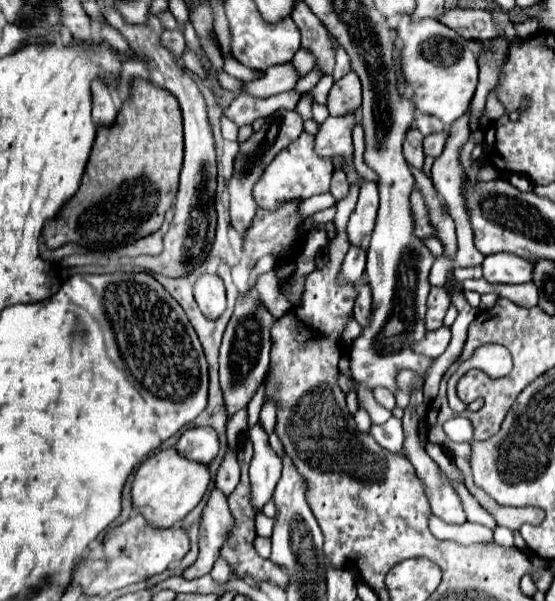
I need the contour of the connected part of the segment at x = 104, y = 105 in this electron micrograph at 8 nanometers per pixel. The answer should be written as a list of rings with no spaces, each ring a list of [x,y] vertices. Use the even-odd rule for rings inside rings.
[[[95,79],[91,83],[91,91],[93,91],[93,121],[97,125],[111,125],[117,117],[117,109],[113,105],[111,93],[109,93],[109,85],[103,79]]]

